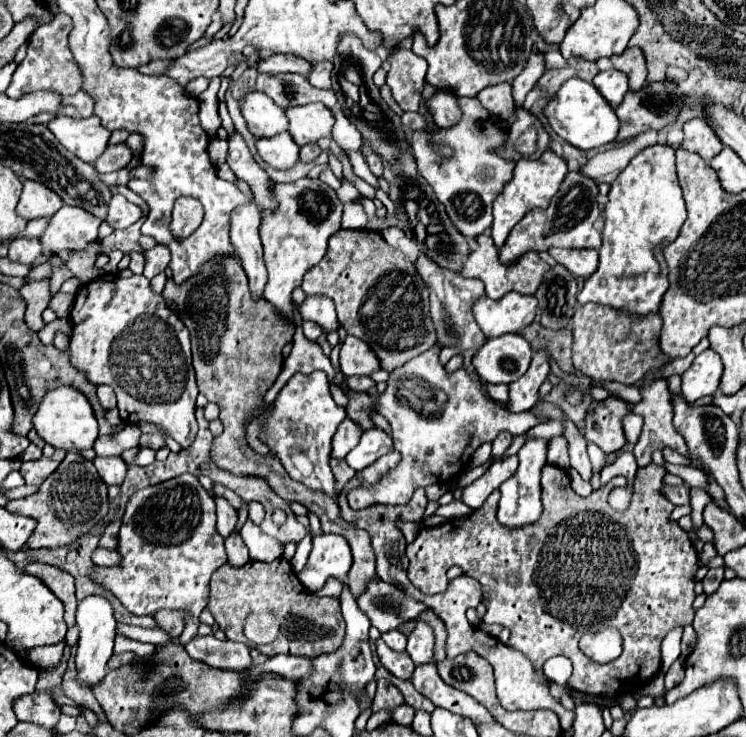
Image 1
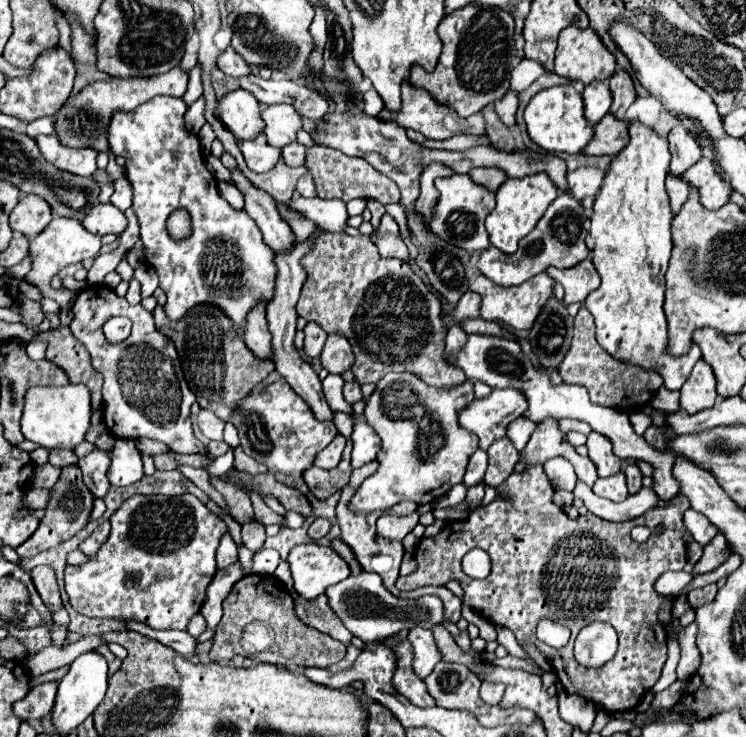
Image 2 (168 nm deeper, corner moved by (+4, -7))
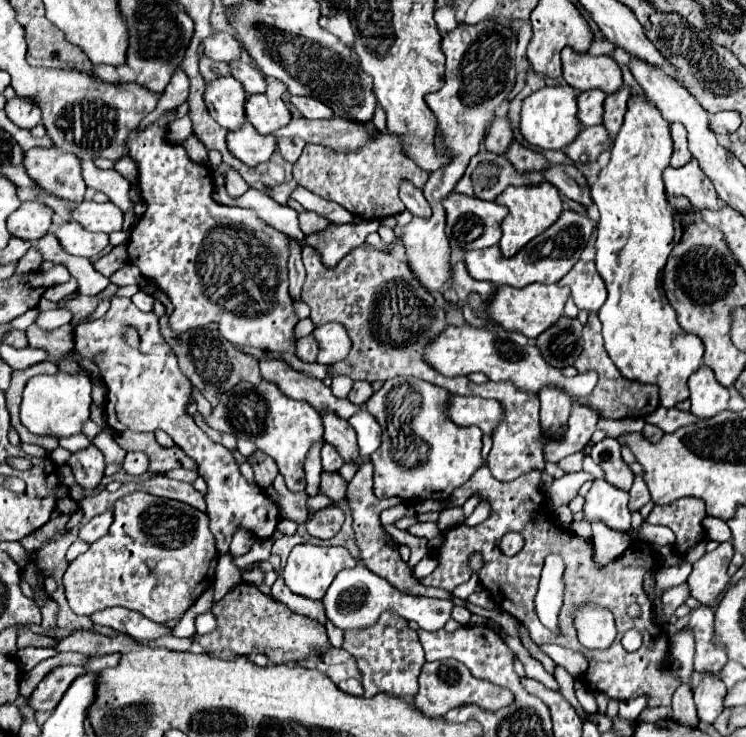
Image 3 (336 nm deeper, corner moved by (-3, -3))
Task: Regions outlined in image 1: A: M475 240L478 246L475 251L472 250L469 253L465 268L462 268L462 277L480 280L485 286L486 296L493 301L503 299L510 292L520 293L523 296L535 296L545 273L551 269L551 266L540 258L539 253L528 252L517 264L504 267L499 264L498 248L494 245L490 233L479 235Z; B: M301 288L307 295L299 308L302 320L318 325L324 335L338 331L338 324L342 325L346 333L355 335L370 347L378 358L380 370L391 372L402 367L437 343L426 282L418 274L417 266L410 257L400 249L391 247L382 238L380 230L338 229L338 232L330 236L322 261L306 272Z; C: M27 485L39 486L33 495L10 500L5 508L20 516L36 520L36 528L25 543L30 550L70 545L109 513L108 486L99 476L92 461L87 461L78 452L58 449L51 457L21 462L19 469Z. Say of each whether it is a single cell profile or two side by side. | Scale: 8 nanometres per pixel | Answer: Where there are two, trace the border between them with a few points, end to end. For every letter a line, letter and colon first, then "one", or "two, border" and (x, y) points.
A: one
B: two, border (307, 296), (322, 295), (330, 299), (333, 302), (338, 323)
C: two, border (67, 452), (57, 469), (39, 486)

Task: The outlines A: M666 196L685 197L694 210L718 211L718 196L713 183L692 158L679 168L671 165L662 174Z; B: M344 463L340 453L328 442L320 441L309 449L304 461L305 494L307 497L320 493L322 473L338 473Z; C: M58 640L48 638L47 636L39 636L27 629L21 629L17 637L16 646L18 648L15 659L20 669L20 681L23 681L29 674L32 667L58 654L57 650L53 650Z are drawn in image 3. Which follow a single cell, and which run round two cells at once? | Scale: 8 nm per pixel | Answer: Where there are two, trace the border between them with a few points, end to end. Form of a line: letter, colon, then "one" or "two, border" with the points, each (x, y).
A: one
B: two, border (324, 442), (319, 450), (322, 472)
C: two, border (53, 648), (28, 646), (18, 649)

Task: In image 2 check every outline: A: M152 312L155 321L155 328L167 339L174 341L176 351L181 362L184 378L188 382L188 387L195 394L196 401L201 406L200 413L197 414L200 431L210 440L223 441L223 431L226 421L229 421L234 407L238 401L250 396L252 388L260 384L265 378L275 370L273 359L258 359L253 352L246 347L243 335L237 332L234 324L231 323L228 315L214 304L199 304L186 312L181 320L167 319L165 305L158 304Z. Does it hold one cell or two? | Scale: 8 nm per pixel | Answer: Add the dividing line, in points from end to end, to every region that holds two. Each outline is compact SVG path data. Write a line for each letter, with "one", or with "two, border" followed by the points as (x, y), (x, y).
A: two, border (202, 409), (209, 409), (225, 421)

